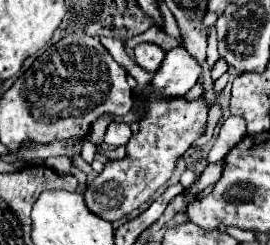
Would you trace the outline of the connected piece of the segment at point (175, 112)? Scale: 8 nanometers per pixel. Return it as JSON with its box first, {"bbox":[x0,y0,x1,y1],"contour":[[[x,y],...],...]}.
{"bbox":[84,87,208,223],"contour":[[[148,87],[144,93],[144,99],[138,99],[138,101],[146,107],[146,115],[140,119],[140,131],[132,135],[132,139],[126,145],[130,153],[120,161],[108,161],[104,165],[104,171],[96,175],[96,179],[92,179],[84,191],[86,207],[94,215],[110,223],[126,217],[130,211],[146,203],[150,195],[170,179],[176,167],[176,159],[182,157],[182,153],[206,129],[208,107],[202,97],[194,101],[184,101],[184,99],[158,101],[158,97],[154,97],[154,93],[150,93],[150,87]]]}

